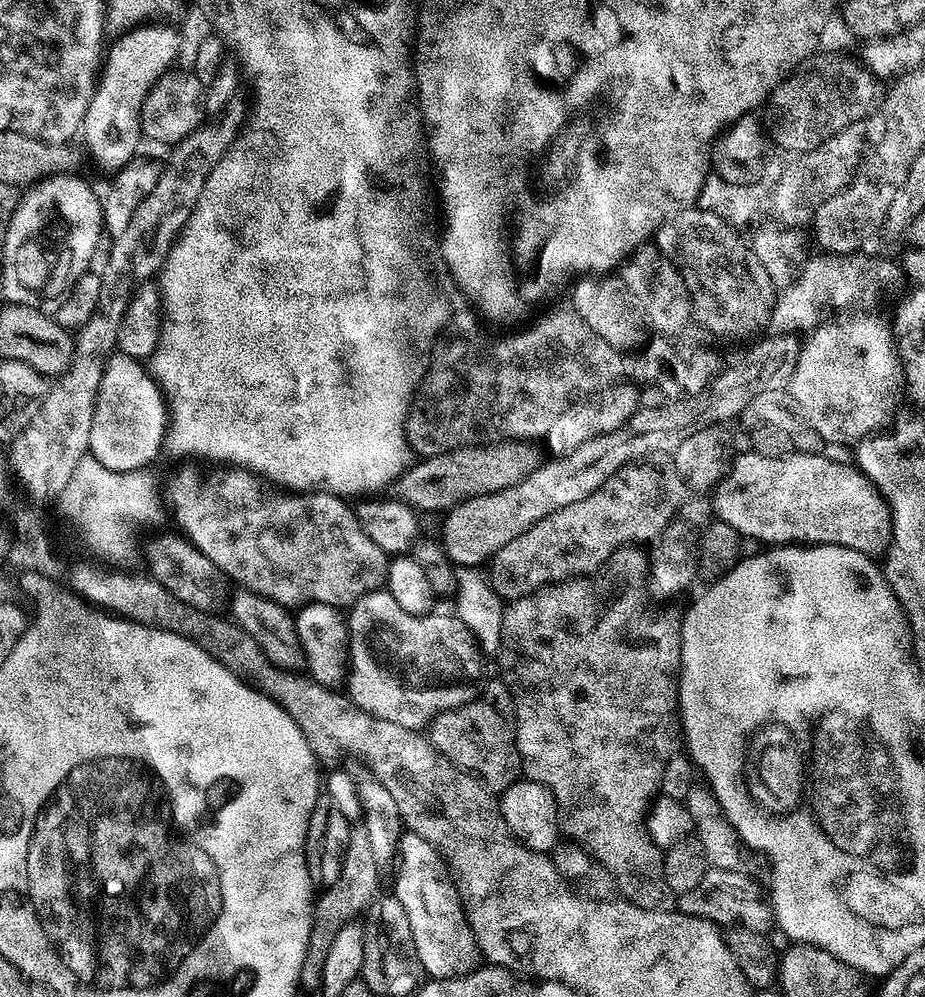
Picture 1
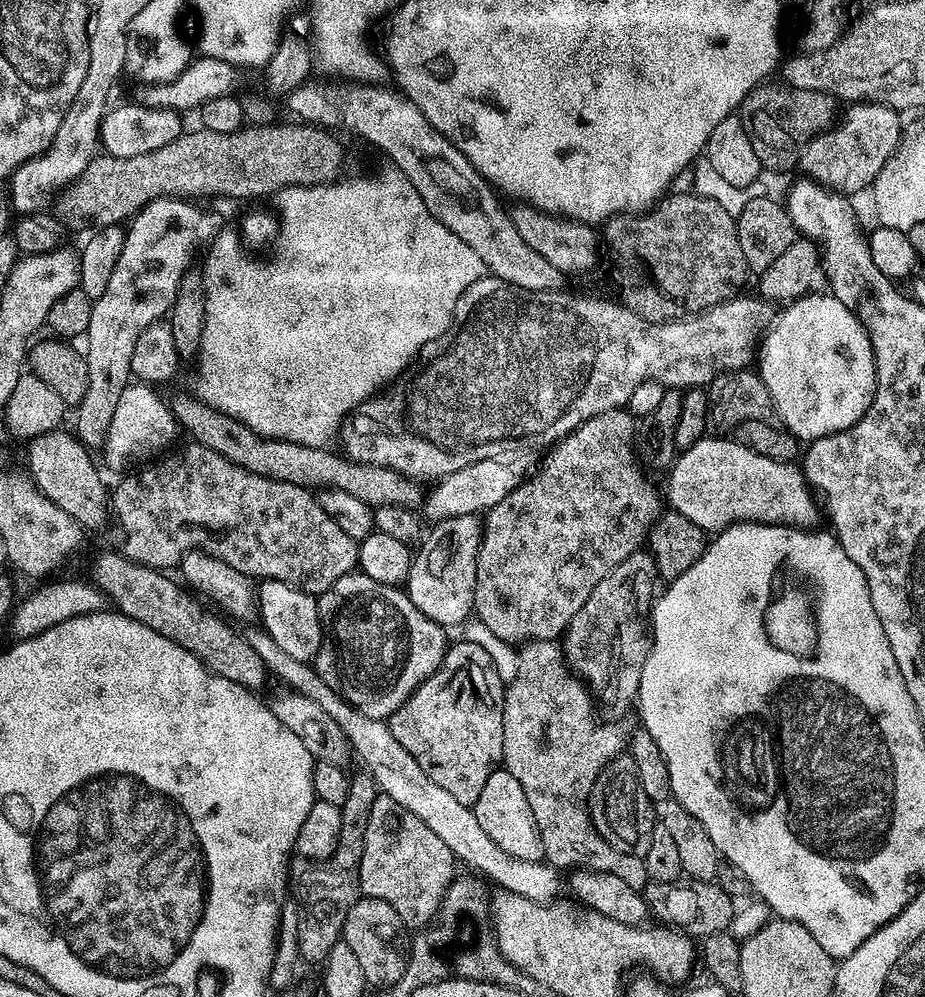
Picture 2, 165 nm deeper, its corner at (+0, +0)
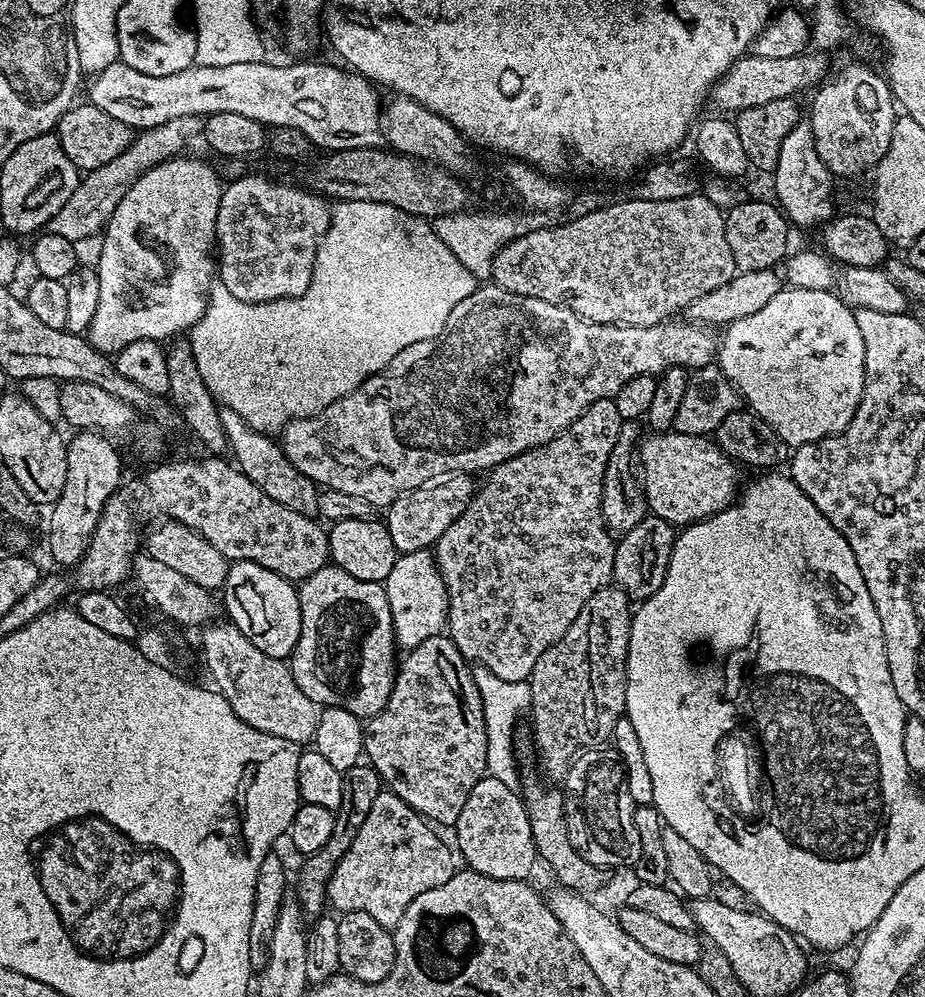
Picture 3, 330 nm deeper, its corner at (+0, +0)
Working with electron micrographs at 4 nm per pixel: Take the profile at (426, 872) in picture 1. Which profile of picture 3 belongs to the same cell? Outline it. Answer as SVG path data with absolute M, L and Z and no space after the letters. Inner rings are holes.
M381 790L378 798L370 802L370 814L366 814L366 822L358 826L358 834L354 834L354 842L346 850L346 854L332 871L326 885L326 900L329 905L337 908L337 913L365 912L370 918L382 922L389 930L406 914L406 906L418 898L418 894L426 894L426 890L434 890L434 886L442 886L452 873L457 871L458 864L452 861L453 849L440 841L440 836L429 821L420 813L415 812L405 800L395 796L391 790Z

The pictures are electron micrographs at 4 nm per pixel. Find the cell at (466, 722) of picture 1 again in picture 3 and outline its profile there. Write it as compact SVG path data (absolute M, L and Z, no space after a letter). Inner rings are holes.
M447 634L426 638L408 656L399 663L396 681L390 690L386 706L367 721L363 729L363 755L367 763L380 775L381 781L402 798L425 820L433 825L455 825L470 790L479 780L484 779L488 771L486 742L486 722L484 721L484 703L476 685L476 678L469 661L465 660L458 646Z

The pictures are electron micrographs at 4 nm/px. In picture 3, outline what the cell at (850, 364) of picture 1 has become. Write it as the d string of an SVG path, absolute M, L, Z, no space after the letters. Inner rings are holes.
M781 287L780 292L774 294L774 298L770 298L770 302L766 302L766 306L762 306L762 310L750 314L750 318L736 320L723 329L718 340L718 366L724 371L726 378L731 380L732 385L736 387L743 403L757 416L761 416L789 446L813 444L827 436L836 436L842 430L846 430L850 418L854 418L864 389L864 343L862 342L862 333L858 331L856 313L849 305L843 304L834 292Z

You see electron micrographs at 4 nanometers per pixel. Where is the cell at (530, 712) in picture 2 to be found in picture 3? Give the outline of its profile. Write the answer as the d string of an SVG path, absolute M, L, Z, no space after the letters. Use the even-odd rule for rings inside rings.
M528 775L523 777L522 784L522 799L524 805L528 808L530 830L534 838L537 857L543 863L544 860L548 863L549 870L556 875L557 880L555 881L559 884L559 887L577 894L592 894L588 892L598 891L607 882L609 873L603 868L586 862L586 858L582 858L582 854L578 854L578 850L570 842L566 822L564 821L565 793L559 787L556 789L556 786L543 788L542 785L536 784L534 777Z

